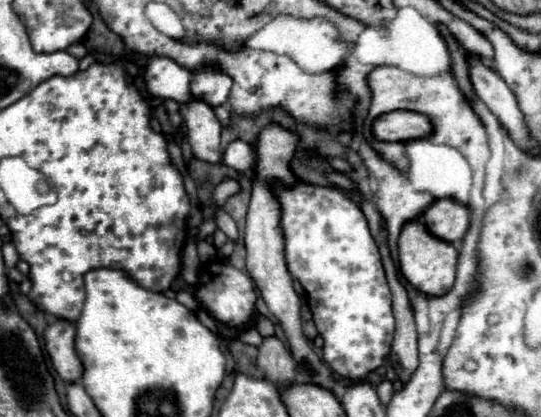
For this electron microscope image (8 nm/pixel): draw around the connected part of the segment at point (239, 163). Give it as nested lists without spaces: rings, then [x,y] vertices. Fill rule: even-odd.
[[[235,139],[229,143],[229,153],[223,153],[223,163],[231,169],[237,169],[241,173],[251,173],[251,165],[255,163],[255,155],[249,147],[249,143]]]

